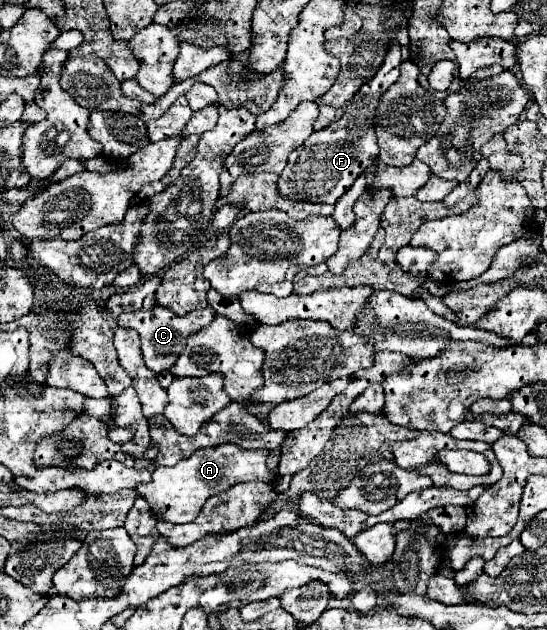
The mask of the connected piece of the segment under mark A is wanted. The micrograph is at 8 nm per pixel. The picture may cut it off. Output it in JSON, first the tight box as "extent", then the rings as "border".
{"extent":[137,443,279,523],"border":[[[231,443],[199,449],[191,459],[183,459],[173,467],[157,465],[153,471],[153,481],[141,483],[137,491],[147,499],[149,507],[155,513],[163,515],[163,519],[171,523],[189,523],[199,515],[203,503],[211,495],[219,495],[235,483],[243,483],[243,481],[275,483],[279,479],[279,473],[277,469],[267,467],[267,457],[269,451],[247,451]]]}

